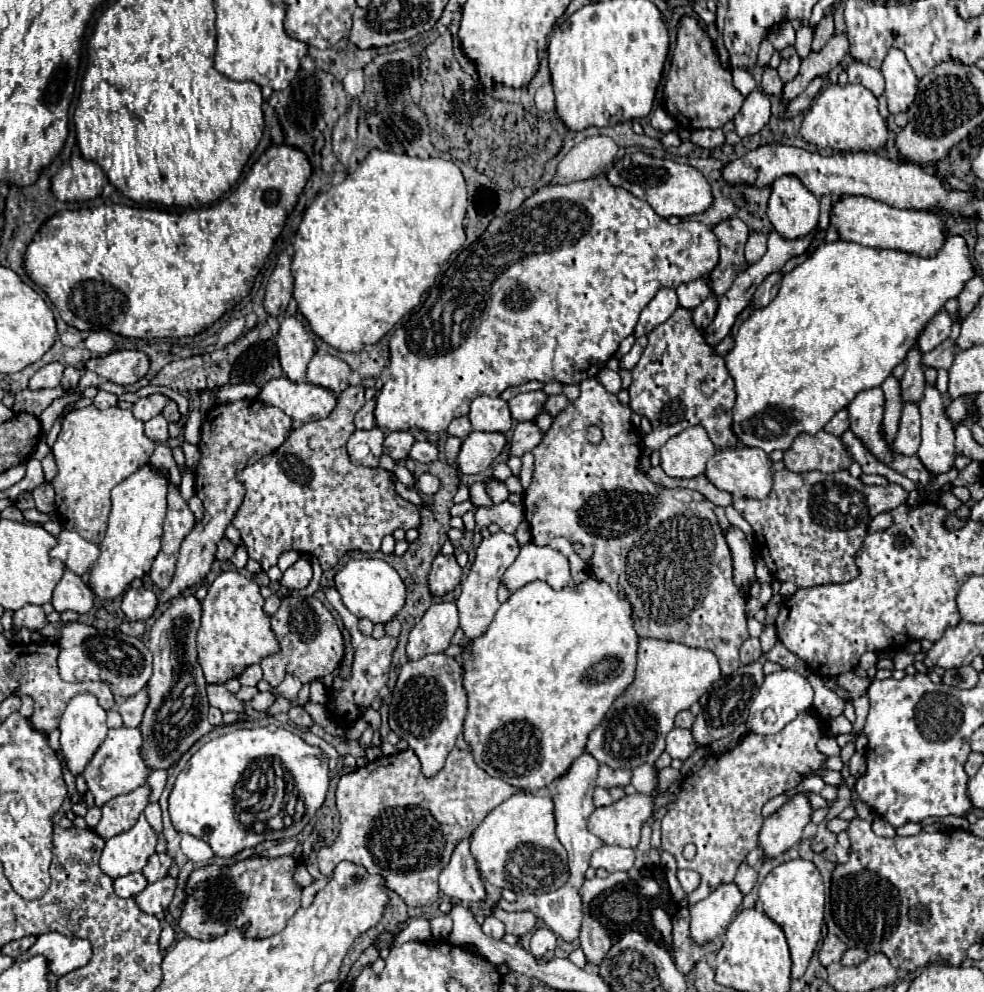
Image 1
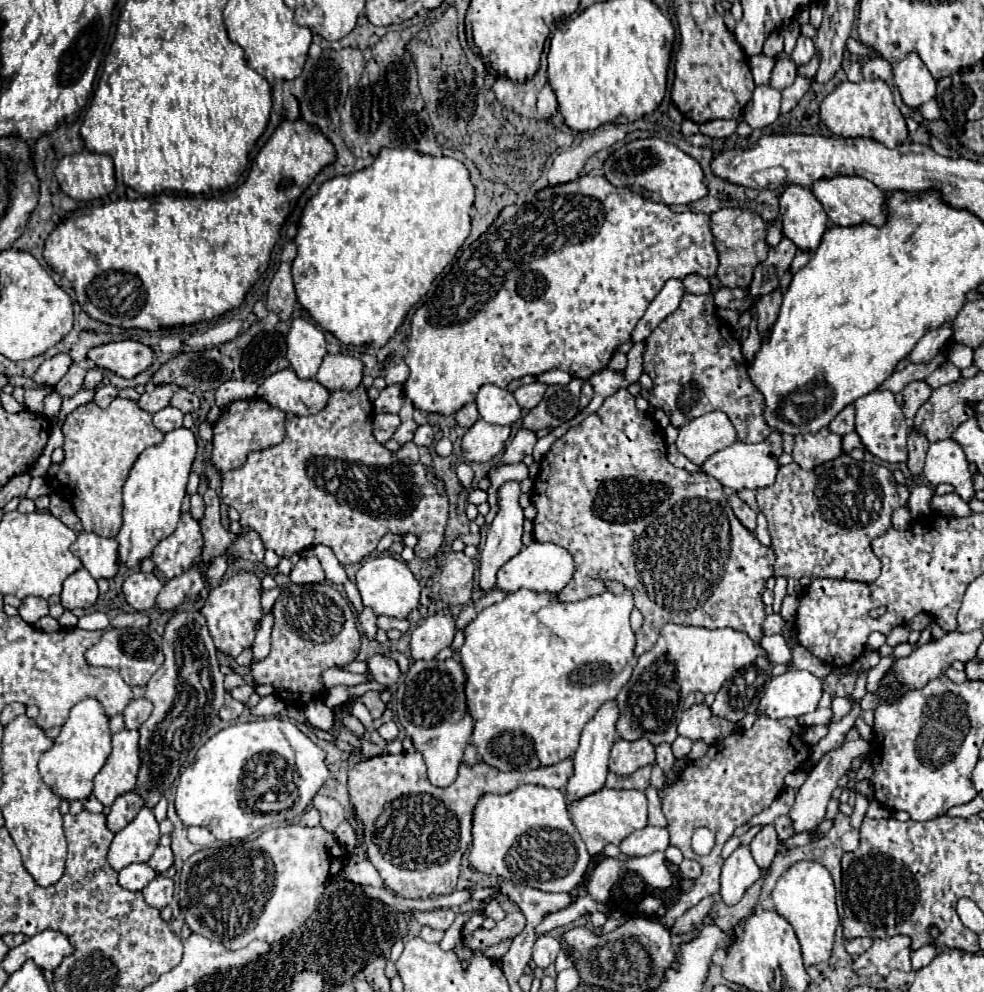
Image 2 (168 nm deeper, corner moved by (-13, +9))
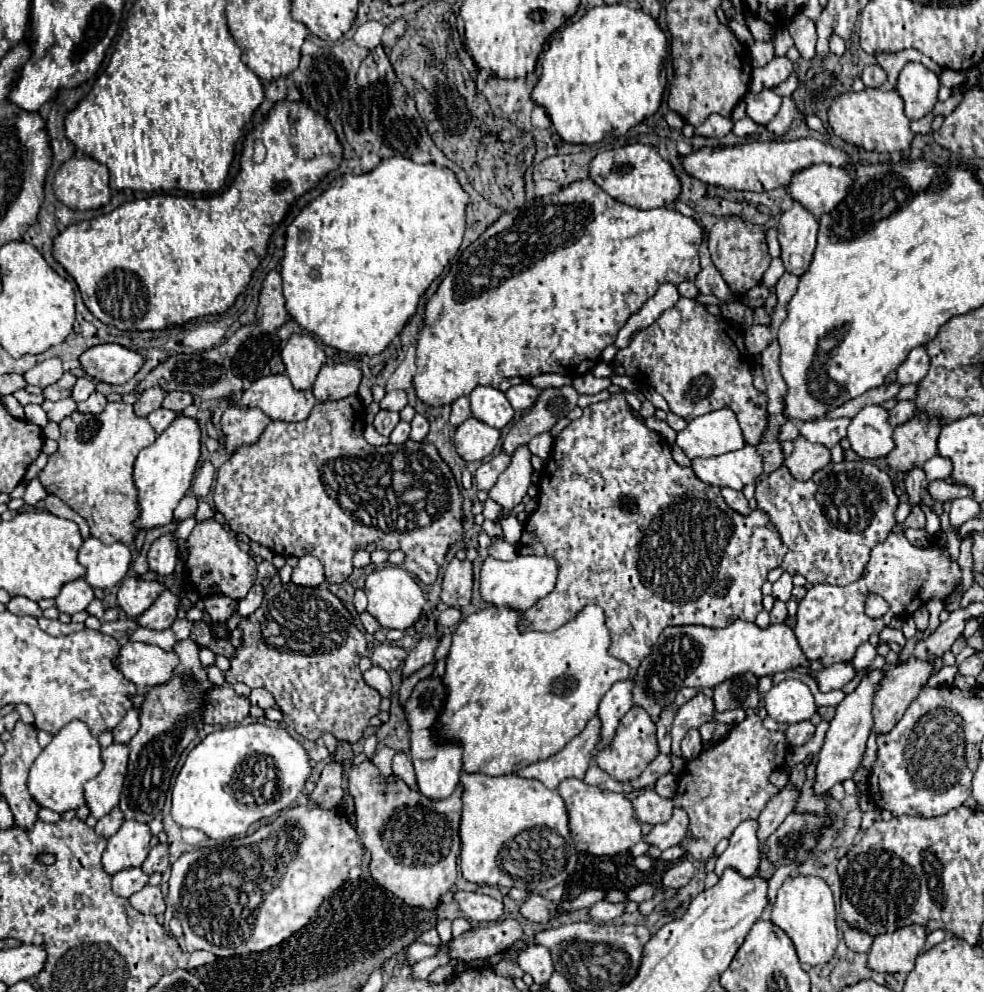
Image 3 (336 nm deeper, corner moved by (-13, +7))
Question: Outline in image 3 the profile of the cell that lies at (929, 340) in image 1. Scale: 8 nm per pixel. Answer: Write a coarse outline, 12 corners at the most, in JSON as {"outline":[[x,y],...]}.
{"outline":[[925,346],[897,368],[899,384],[919,384],[929,370]]}

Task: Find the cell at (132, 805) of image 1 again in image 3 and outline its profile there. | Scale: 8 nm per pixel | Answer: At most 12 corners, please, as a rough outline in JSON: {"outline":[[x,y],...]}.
{"outline":[[121,808],[97,822],[95,832],[111,838],[125,822]]}

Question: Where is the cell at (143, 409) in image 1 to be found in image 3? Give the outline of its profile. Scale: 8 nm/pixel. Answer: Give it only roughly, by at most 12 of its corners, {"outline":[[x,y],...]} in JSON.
{"outline":[[159,386],[139,396],[135,414],[149,416],[161,408],[167,392]]}

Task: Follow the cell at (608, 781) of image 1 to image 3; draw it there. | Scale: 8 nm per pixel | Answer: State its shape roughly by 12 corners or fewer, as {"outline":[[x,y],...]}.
{"outline":[[643,710],[621,718],[595,762],[619,782],[637,778],[657,754]]}

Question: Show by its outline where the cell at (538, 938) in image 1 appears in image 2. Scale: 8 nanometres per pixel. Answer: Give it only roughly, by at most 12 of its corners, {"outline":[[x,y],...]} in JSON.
{"outline":[[545,934],[533,944],[537,968],[555,962],[561,942]]}

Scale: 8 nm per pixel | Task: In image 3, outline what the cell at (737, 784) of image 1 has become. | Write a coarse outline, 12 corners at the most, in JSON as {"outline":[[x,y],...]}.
{"outline":[[757,714],[687,762],[673,798],[647,788],[639,822],[689,816],[679,846],[713,856],[779,794],[785,734]]}

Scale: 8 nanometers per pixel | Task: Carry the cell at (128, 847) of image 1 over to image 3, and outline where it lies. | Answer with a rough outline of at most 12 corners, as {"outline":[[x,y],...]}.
{"outline":[[123,822],[107,840],[105,872],[141,866],[151,850],[151,830]]}

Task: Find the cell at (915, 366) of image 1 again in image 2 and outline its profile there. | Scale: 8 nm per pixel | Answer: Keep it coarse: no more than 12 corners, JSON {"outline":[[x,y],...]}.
{"outline":[[911,382],[903,390],[903,416],[911,424],[931,388]]}

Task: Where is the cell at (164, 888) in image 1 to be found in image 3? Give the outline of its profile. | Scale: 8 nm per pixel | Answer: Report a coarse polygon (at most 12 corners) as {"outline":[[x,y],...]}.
{"outline":[[147,884],[129,902],[143,914],[163,914],[159,886]]}

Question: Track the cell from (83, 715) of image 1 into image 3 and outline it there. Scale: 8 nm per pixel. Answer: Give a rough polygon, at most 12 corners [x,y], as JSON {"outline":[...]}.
{"outline":[[73,720],[31,766],[39,806],[63,814],[85,804],[103,770],[99,740]]}

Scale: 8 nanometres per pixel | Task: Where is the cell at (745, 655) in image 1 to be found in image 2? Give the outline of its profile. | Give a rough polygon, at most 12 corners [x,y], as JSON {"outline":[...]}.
{"outline":[[777,612],[765,618],[763,632],[777,634],[785,624]]}

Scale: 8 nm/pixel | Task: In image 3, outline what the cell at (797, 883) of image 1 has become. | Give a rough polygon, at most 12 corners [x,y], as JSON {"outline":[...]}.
{"outline":[[817,876],[783,882],[771,922],[803,966],[833,958],[835,904]]}

